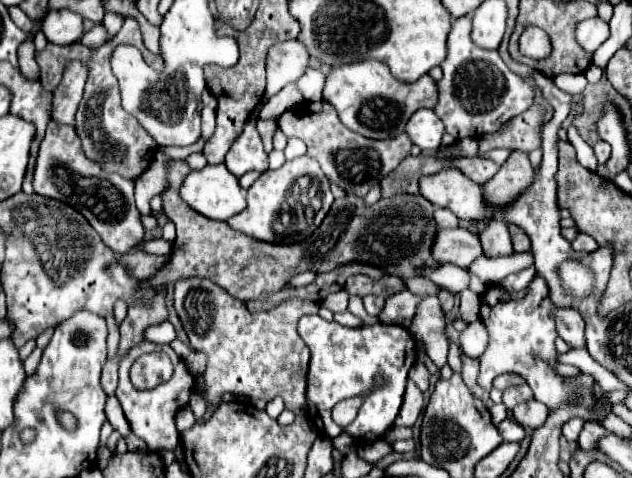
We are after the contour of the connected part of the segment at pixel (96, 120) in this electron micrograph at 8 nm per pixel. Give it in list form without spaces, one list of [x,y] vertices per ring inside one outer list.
[[[130,16],[124,20],[124,26],[120,28],[120,32],[98,50],[82,48],[80,42],[74,42],[74,44],[68,44],[68,46],[46,44],[44,50],[34,52],[34,58],[36,58],[38,66],[40,66],[40,84],[48,92],[52,92],[58,86],[58,82],[62,80],[62,72],[64,72],[64,66],[66,66],[68,60],[82,60],[82,62],[86,62],[90,66],[88,80],[86,80],[86,86],[84,86],[84,98],[82,98],[78,114],[76,114],[76,134],[82,140],[82,150],[90,160],[98,162],[106,172],[116,172],[116,174],[136,182],[142,176],[142,172],[150,166],[158,146],[148,136],[148,132],[134,120],[134,116],[124,112],[122,106],[120,106],[118,80],[112,76],[112,68],[110,68],[110,52],[118,44],[132,44],[132,46],[140,48],[146,64],[150,64],[154,70],[162,68],[162,58],[158,54],[152,54],[144,46],[140,26]]]

